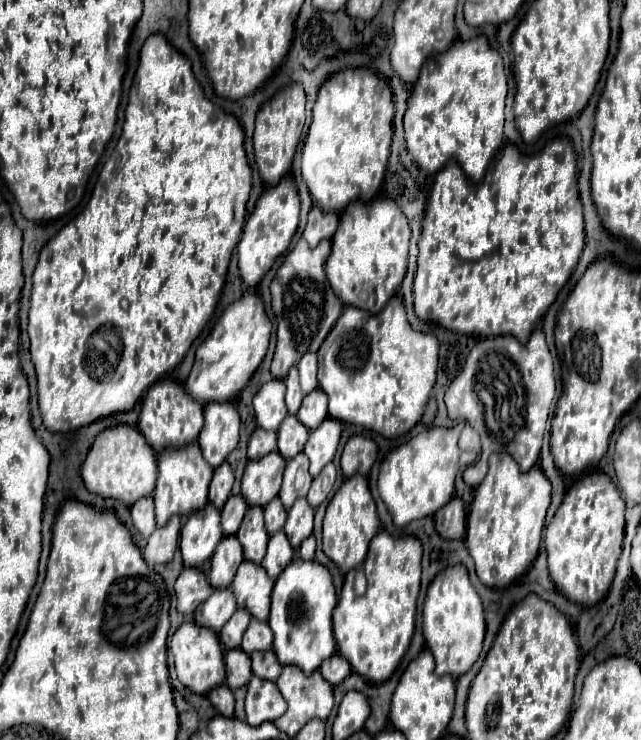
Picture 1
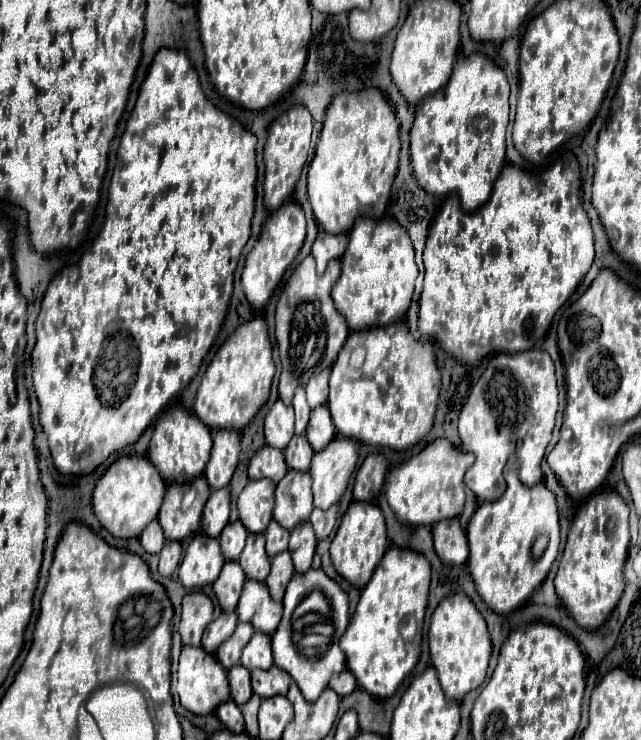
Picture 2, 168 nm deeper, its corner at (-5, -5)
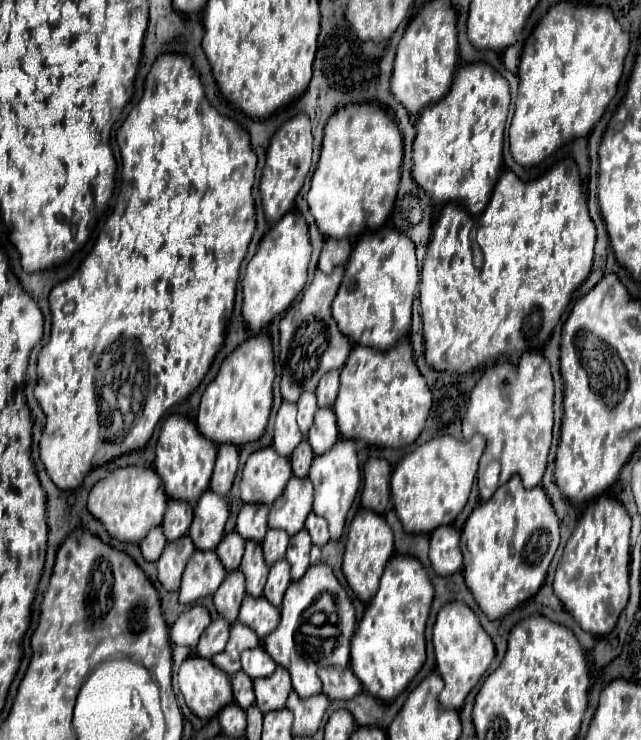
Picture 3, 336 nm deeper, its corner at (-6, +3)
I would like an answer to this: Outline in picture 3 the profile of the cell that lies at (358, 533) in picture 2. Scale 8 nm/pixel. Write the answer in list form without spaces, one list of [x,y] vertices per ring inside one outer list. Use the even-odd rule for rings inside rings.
[[[360,509],[350,523],[350,531],[348,531],[348,539],[346,539],[346,551],[344,551],[344,563],[342,563],[344,577],[358,599],[362,599],[364,603],[370,603],[370,599],[378,591],[382,571],[384,571],[384,567],[392,555],[394,555],[392,531],[390,531],[388,523],[384,521],[384,517],[374,513],[374,511]]]

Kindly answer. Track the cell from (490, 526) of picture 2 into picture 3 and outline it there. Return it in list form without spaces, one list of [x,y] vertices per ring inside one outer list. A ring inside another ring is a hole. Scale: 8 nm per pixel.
[[[514,475],[490,501],[478,503],[462,529],[462,573],[470,593],[490,621],[504,617],[538,593],[558,549],[558,541],[560,521],[540,485],[524,489],[522,479]]]

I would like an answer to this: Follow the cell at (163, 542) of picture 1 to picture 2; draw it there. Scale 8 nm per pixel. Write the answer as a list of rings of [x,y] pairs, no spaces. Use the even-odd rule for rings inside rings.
[[[165,541],[159,553],[159,573],[171,577],[177,565],[181,563],[181,543],[179,541]]]

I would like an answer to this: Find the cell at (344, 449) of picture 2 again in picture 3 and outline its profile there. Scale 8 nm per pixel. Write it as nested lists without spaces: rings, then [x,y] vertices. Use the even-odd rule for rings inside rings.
[[[340,439],[326,455],[314,457],[308,479],[314,483],[314,489],[316,489],[312,511],[328,521],[332,541],[340,541],[344,535],[348,511],[350,511],[350,507],[356,499],[356,493],[360,489],[360,483],[362,483],[362,471],[360,471],[360,463],[358,463],[356,443],[352,439]]]

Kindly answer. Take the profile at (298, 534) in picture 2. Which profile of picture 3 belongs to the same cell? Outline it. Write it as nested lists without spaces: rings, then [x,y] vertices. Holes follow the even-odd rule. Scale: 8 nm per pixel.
[[[302,529],[302,531],[298,531],[298,535],[290,537],[286,561],[292,567],[292,581],[302,579],[302,575],[310,567],[310,547],[312,547],[312,539],[306,529]]]

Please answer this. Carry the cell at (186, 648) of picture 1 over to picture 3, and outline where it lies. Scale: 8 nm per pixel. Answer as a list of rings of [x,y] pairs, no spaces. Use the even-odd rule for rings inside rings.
[[[198,655],[188,657],[178,671],[178,685],[190,711],[200,719],[216,717],[234,701],[230,677]]]

